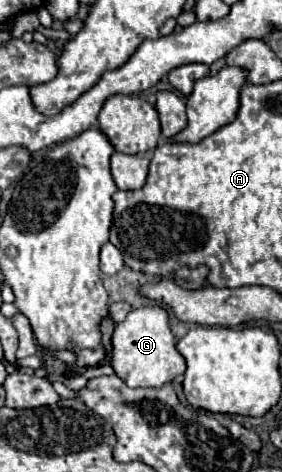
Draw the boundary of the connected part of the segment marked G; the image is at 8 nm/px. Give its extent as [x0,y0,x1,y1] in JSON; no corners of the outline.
[111,306,185,388]

